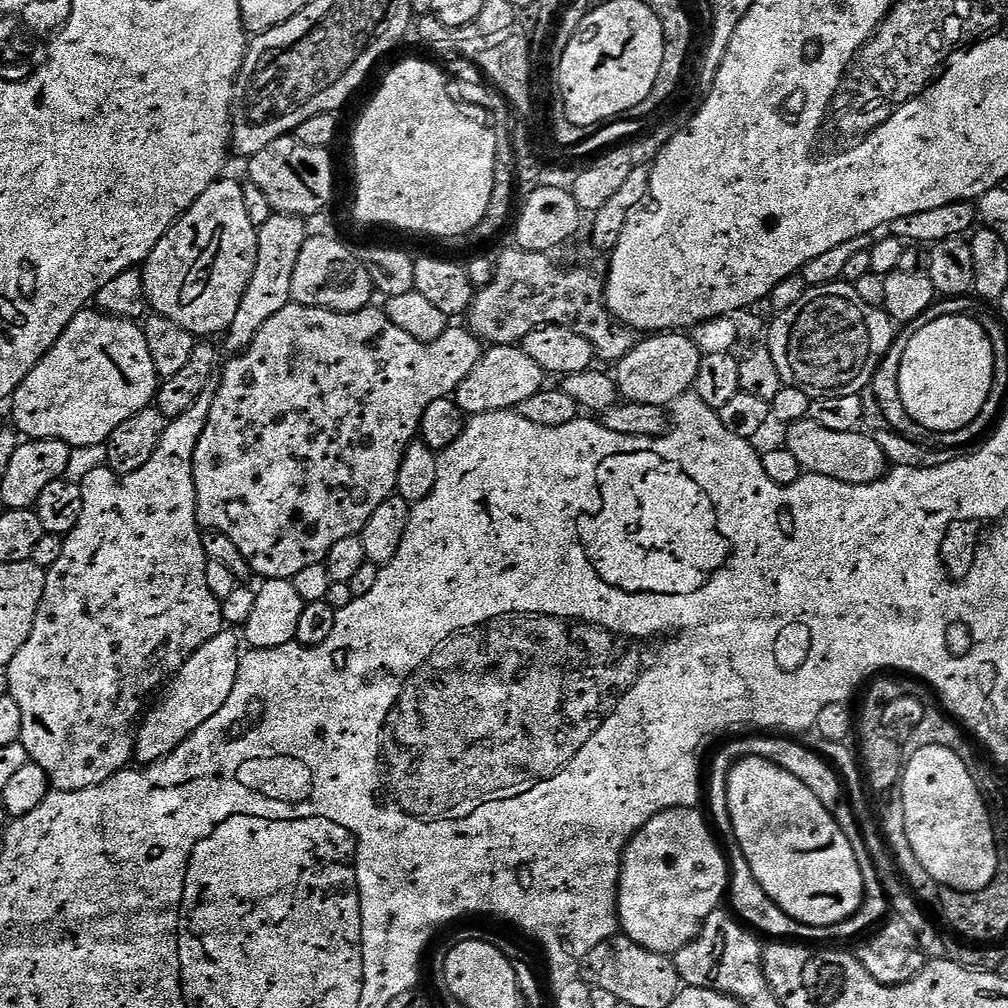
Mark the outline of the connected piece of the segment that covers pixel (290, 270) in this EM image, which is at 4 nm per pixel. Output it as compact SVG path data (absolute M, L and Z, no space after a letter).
M273 214L270 222L258 229L258 262L254 266L254 274L250 278L250 286L246 294L242 294L242 302L238 306L238 314L234 314L234 322L230 322L228 331L223 337L223 351L228 354L245 352L254 342L258 330L274 318L280 310L292 303L290 281L294 278L294 266L298 266L298 254L302 254L302 246L308 241L310 229L299 216L281 216Z

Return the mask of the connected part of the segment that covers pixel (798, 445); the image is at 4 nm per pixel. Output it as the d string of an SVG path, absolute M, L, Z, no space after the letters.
M809 418L787 425L785 432L788 433L782 440L783 447L790 454L794 454L794 458L798 458L805 473L813 476L834 478L847 484L873 484L887 476L890 471L890 463L888 464L888 456L884 453L883 446L874 437L867 436L864 430L826 430L826 426L818 426L818 422Z

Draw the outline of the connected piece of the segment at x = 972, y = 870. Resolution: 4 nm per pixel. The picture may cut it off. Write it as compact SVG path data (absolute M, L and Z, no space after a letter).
M926 746L908 760L898 785L898 800L905 804L905 834L930 877L940 886L960 892L982 891L998 873L992 816L984 805L973 769L958 754L942 746Z

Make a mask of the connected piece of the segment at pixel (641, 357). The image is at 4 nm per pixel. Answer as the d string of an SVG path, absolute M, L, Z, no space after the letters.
M683 331L661 332L659 334L648 334L643 337L641 344L636 344L616 364L614 379L621 397L629 404L641 404L642 406L658 406L667 409L675 404L678 398L682 398L687 392L693 391L698 378L701 350L695 339Z

